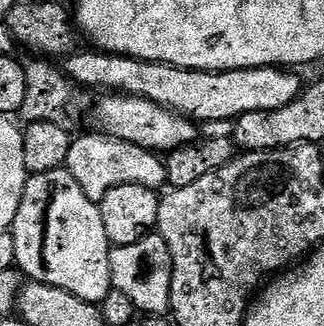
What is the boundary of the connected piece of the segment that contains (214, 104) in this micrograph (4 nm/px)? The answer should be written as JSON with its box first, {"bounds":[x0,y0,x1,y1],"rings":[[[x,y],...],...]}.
{"bounds":[65,52,305,124],"rings":[[[76,52],[65,62],[65,71],[75,84],[88,86],[91,90],[103,90],[99,92],[144,98],[199,124],[236,119],[249,112],[285,108],[285,104],[298,98],[305,89],[305,82],[295,75],[298,73],[287,68],[261,66],[257,70],[182,70],[164,62],[139,62],[136,58],[123,58],[120,54],[83,53]]]}

